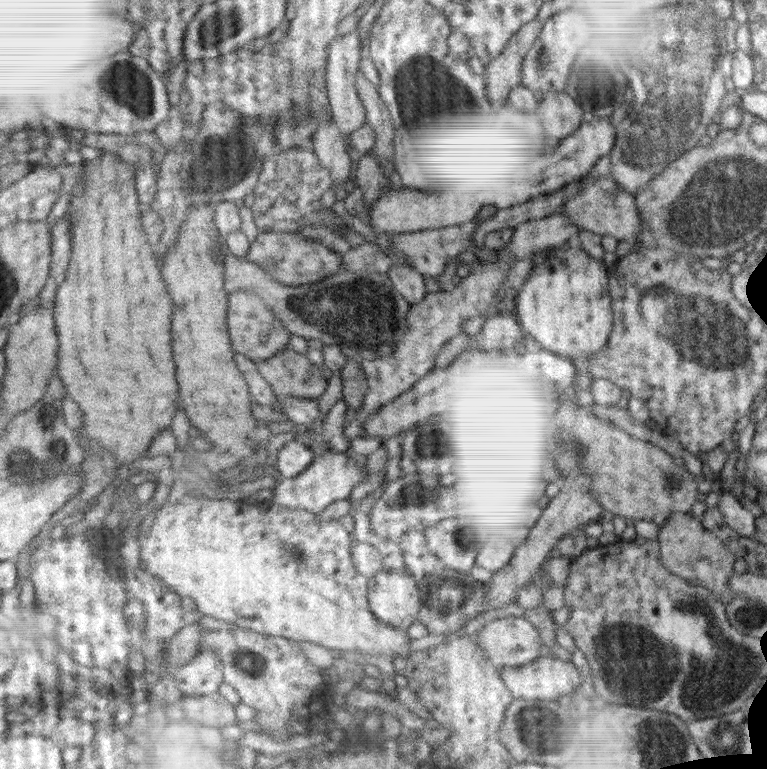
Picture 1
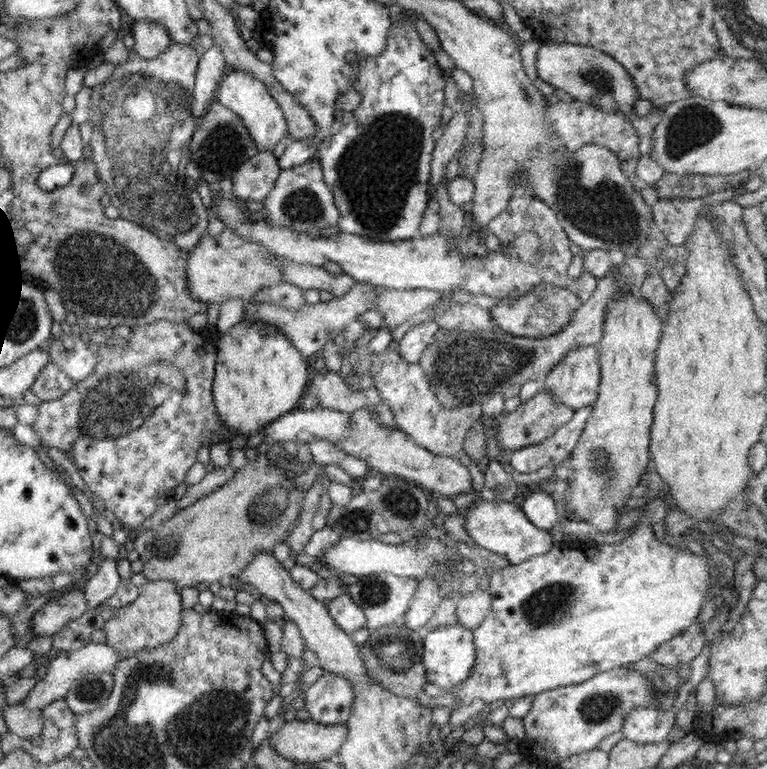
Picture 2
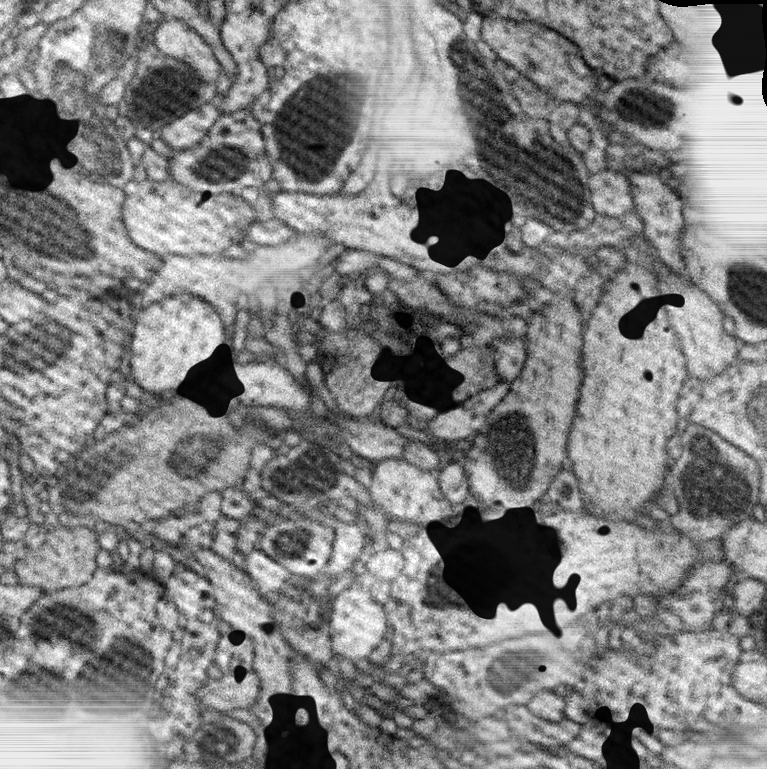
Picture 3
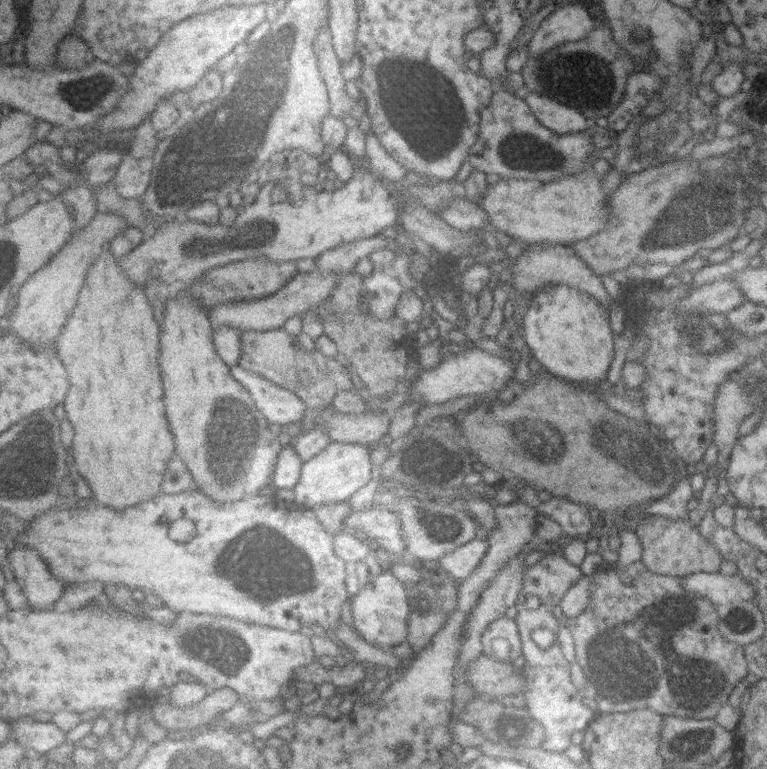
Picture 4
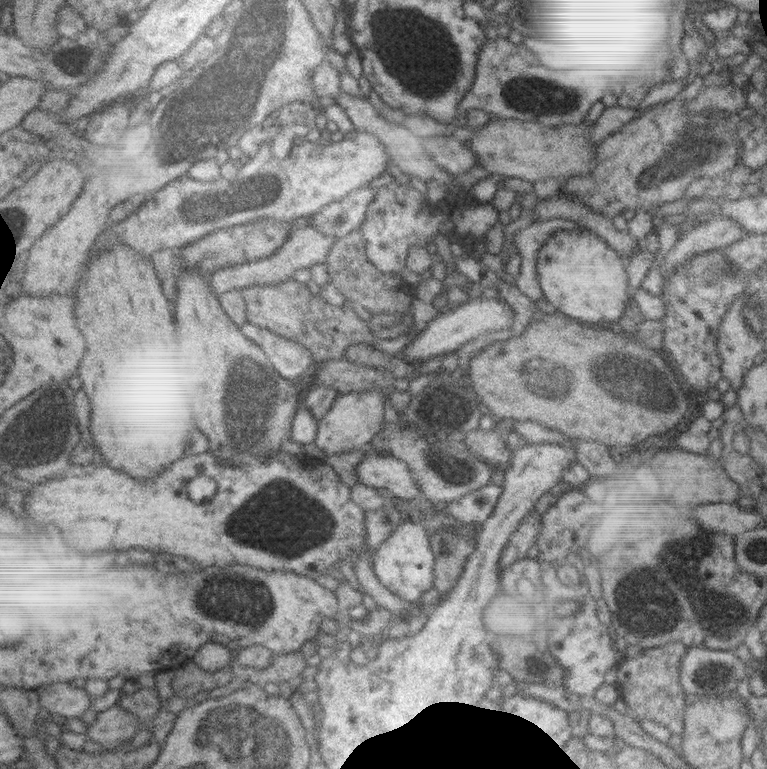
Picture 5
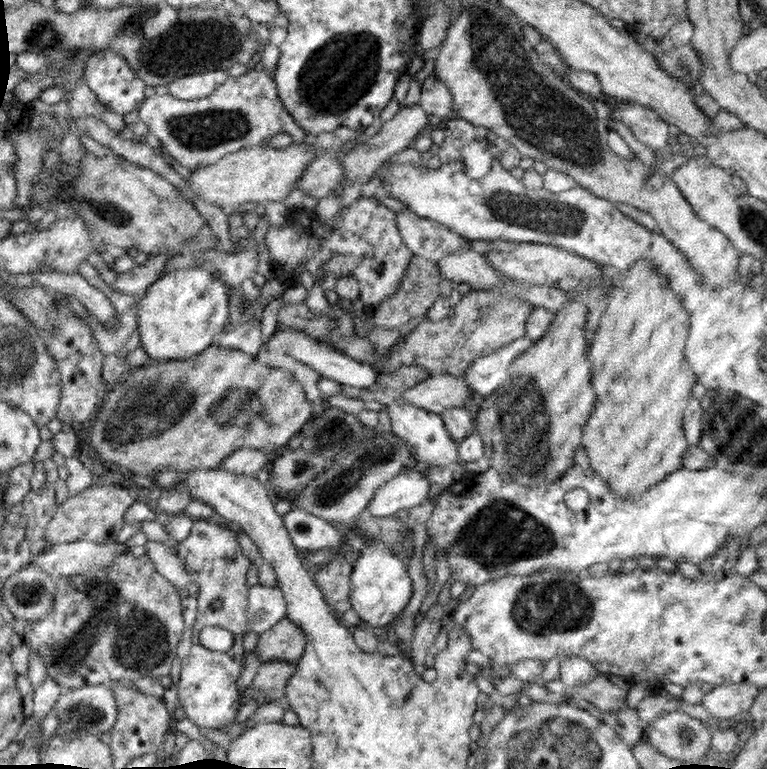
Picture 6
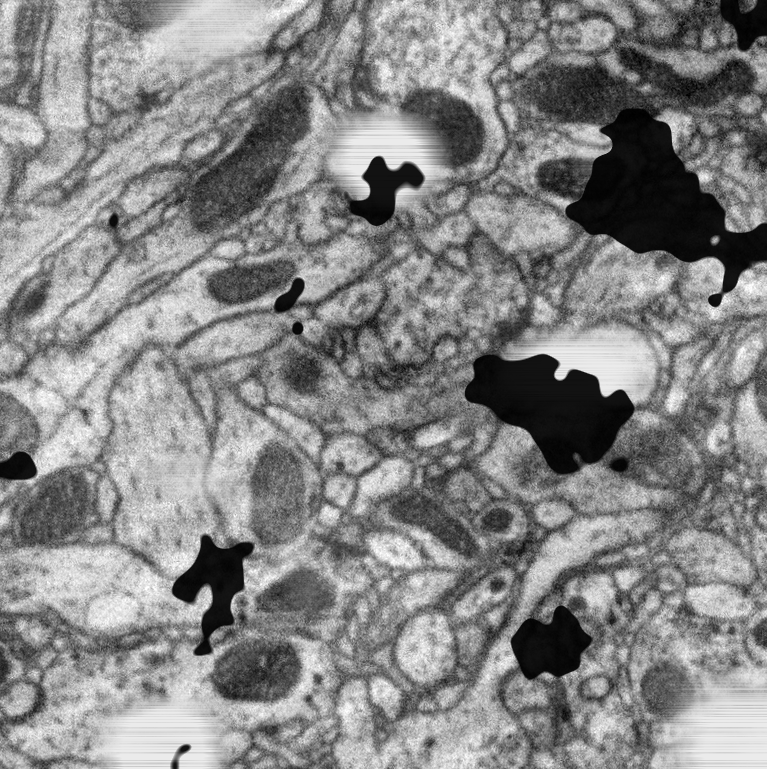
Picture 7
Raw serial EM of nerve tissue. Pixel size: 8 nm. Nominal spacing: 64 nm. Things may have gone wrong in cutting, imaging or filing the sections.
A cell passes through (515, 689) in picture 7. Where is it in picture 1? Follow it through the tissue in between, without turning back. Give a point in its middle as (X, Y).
(549, 679)

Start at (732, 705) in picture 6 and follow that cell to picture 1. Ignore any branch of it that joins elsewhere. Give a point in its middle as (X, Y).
(69, 733)

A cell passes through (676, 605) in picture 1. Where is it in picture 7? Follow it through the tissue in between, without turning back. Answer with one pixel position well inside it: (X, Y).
(686, 668)

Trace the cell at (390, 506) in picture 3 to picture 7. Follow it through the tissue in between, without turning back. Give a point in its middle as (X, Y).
(393, 474)

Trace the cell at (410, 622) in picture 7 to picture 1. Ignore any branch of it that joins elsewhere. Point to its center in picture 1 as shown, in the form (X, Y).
(395, 595)

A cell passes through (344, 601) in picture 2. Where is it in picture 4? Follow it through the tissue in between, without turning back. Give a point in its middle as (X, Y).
(460, 565)

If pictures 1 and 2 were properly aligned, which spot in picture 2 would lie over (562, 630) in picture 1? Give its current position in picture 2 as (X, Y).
(277, 693)

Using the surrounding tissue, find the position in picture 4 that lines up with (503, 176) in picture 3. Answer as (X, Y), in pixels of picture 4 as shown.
(241, 159)

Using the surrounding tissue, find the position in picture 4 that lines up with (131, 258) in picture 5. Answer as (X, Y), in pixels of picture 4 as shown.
(122, 296)

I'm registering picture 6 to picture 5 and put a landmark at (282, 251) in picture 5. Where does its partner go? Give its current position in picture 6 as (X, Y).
(482, 266)

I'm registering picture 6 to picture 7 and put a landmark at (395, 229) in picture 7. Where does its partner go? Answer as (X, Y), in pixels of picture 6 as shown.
(393, 171)

